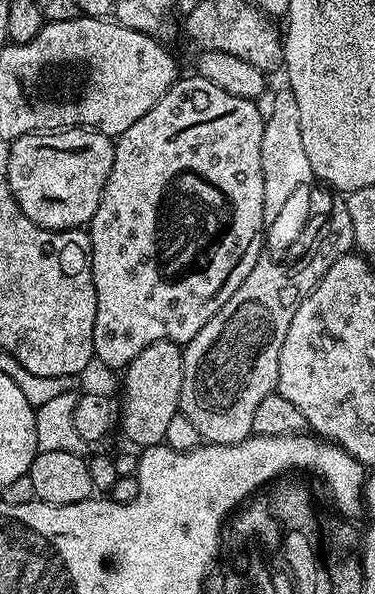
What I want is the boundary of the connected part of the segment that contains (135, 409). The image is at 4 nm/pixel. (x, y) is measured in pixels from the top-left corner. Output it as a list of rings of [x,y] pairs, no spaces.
[[[157,340],[149,348],[141,348],[137,356],[122,371],[123,411],[118,411],[117,422],[123,425],[123,434],[135,448],[157,446],[163,442],[165,427],[179,413],[181,380],[183,379],[183,346],[178,342]]]

